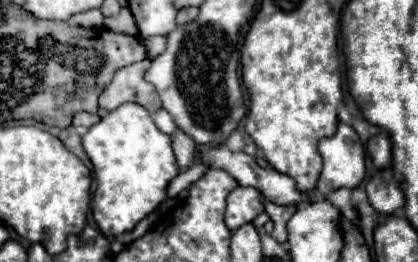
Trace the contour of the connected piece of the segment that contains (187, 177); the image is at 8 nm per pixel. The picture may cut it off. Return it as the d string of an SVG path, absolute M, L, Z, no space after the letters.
M196 162L192 164L188 170L180 172L168 186L168 198L174 198L176 194L180 194L184 188L188 188L192 182L196 182L204 172L208 170L208 166L204 162Z

